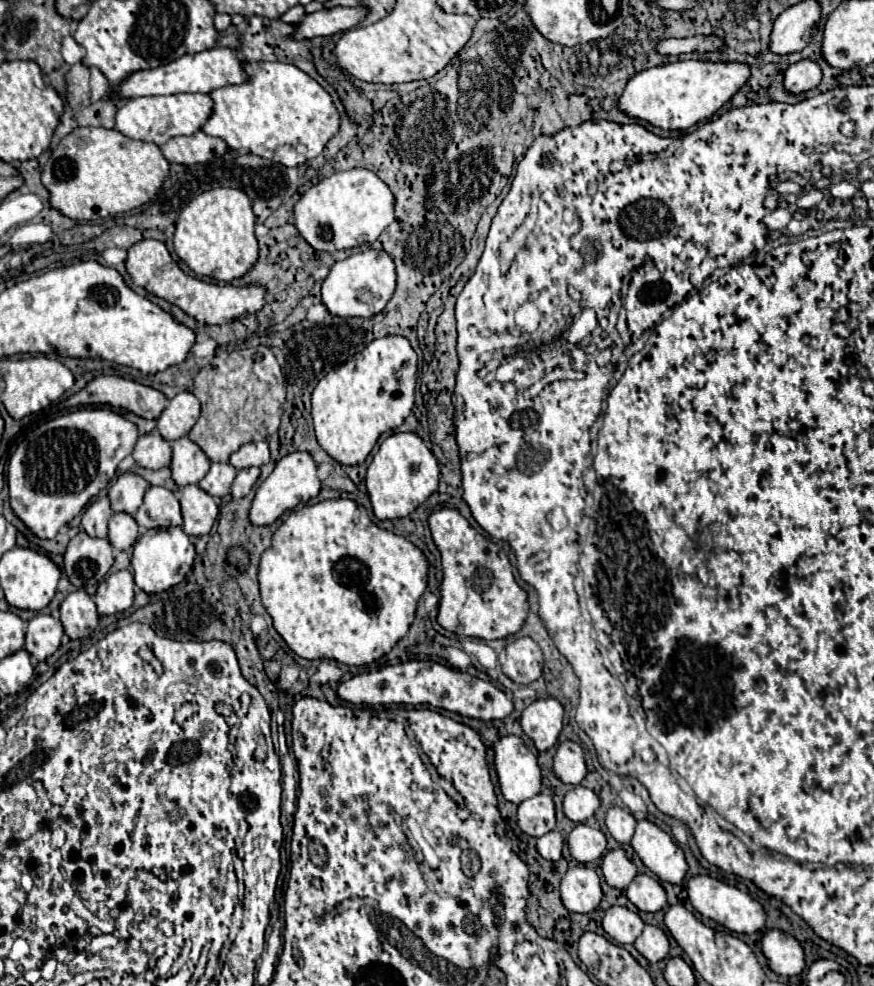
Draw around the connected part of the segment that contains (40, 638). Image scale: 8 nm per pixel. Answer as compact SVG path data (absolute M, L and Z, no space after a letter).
M38 613L28 621L26 629L26 645L24 649L38 661L50 657L62 643L64 627L50 613Z

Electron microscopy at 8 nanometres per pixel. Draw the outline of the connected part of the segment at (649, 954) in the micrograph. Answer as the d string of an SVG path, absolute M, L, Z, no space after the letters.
M646 925L644 931L640 933L640 937L634 941L634 947L650 963L658 963L668 955L670 943L668 943L668 937L664 935L662 929L658 929L654 925Z

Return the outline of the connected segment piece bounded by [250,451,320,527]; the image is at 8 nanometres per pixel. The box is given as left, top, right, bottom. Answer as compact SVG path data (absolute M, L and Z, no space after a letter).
M302 451L290 453L276 463L270 477L256 489L256 495L254 495L254 501L250 507L250 523L258 525L258 527L272 525L284 511L290 511L298 505L308 503L318 493L320 493L320 479L318 479L316 463L312 461L312 457Z

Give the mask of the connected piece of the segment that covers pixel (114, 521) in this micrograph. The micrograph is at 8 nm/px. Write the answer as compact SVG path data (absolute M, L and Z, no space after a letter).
M114 513L110 517L110 525L108 525L108 539L112 543L112 547L124 551L124 549L130 549L138 535L140 535L140 527L136 523L136 519L128 513Z

